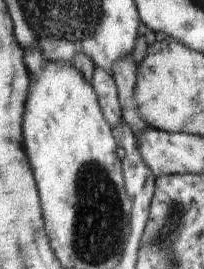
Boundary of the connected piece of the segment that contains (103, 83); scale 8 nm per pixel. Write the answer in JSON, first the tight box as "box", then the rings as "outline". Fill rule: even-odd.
{"box":[90,67,123,128],"outline":[[[95,67],[90,84],[95,90],[105,120],[112,128],[115,128],[119,122],[123,122],[123,114],[121,102],[119,102],[119,90],[117,90],[112,74]]]}

